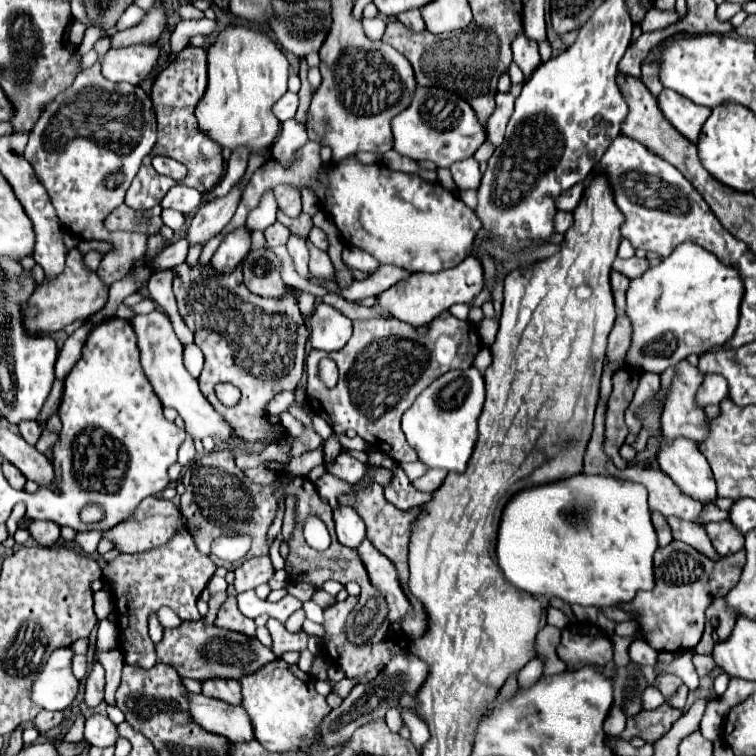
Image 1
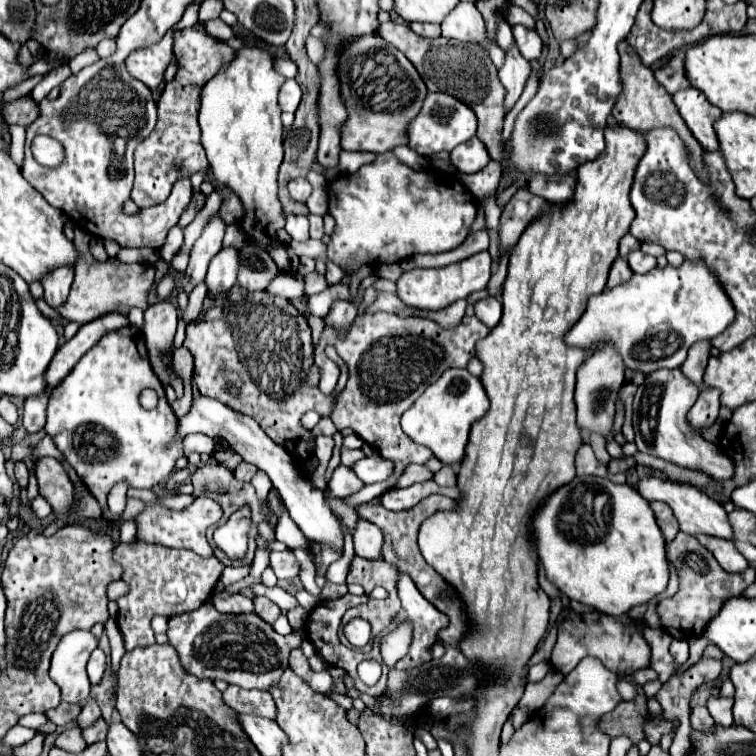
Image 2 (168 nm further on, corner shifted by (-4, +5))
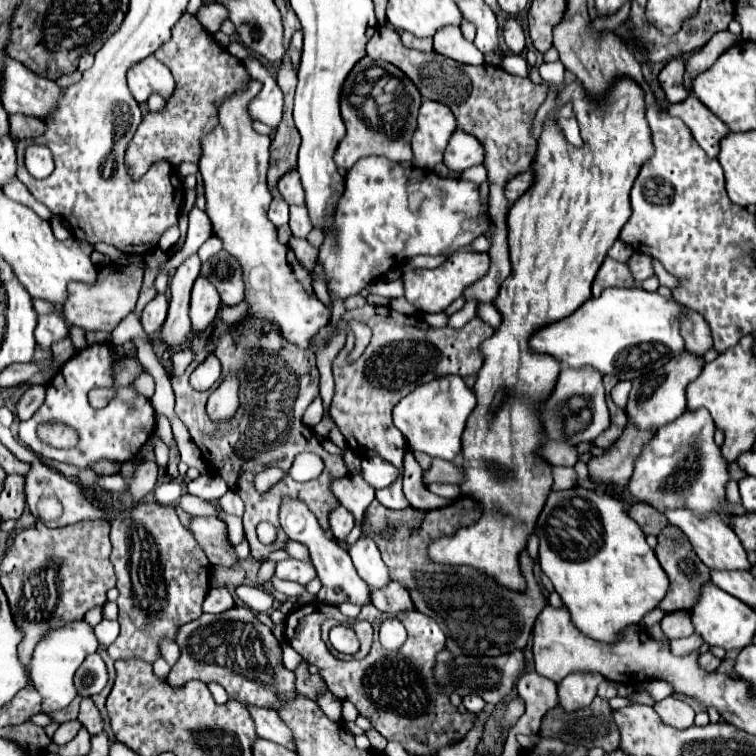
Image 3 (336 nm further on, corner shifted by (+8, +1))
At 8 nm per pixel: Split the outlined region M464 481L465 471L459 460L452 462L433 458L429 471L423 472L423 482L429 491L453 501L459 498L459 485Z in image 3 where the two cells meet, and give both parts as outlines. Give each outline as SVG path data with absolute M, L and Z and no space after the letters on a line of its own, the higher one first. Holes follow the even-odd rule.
M433 458L429 471L423 472L424 484L446 483L461 485L465 481L465 471L461 462L445 461L445 459Z
M435 482L429 483L426 486L427 489L429 489L432 493L435 493L436 496L453 501L459 498L459 495L461 494L459 485Z

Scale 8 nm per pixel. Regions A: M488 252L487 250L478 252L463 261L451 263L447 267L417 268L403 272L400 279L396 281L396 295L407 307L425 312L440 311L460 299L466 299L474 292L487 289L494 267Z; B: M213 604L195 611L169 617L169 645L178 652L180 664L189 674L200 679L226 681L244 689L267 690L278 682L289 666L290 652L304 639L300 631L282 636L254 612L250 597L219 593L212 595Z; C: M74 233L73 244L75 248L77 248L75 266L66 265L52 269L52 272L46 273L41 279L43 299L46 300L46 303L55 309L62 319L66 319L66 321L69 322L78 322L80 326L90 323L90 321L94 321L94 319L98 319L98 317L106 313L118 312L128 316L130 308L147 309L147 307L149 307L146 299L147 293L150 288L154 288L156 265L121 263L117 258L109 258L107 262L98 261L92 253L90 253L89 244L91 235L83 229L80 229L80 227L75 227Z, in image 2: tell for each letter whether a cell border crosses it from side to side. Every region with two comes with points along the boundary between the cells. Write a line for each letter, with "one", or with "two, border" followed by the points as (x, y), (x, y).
A: one
B: two, border (212, 604), (223, 613), (239, 614), (253, 612)
C: two, border (74, 267), (67, 297), (55, 309)

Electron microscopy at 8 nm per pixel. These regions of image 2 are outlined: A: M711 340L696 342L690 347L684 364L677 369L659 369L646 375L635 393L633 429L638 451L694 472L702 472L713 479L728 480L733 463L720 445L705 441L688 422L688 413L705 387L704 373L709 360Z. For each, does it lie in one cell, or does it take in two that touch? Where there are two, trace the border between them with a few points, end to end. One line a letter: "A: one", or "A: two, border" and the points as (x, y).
A: two, border (679, 367), (679, 370), (693, 384), (700, 388)

